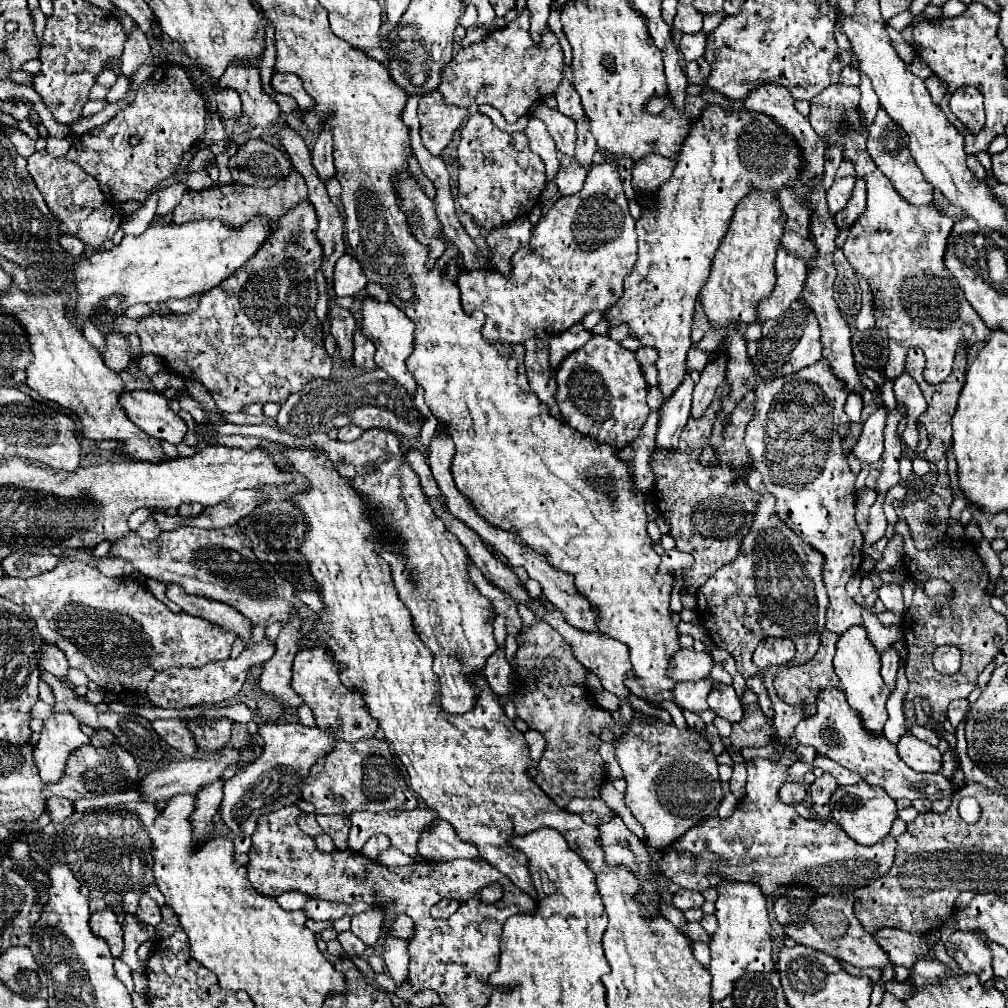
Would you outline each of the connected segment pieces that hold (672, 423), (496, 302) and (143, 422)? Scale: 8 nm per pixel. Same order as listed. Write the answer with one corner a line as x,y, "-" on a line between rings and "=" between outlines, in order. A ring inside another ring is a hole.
690,375
684,377
682,385
676,389
676,393
664,401
660,407
660,423
658,423
658,435
656,443
660,447
676,447
680,431
684,429
688,417
690,417
690,403
692,403
692,389
694,381
=
604,161
602,165
592,165
584,183
584,189
576,195
558,197
552,207
538,221
532,239
510,259
510,275
502,275
498,269
462,271
456,279
460,289
462,309
472,315
472,311
482,311
486,315
484,339
500,343
524,343
528,339
550,339
564,329
580,323
590,311
606,311
622,297
622,281
634,269
636,263
636,229
634,219
628,211
628,201
624,195
622,181
616,171
616,161
=
126,391
120,395
126,415
144,433
178,445
186,437
186,423
168,407
164,395
156,391

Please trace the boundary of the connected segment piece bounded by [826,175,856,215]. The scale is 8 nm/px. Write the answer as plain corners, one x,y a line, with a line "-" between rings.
854,175
836,179
836,181
832,183
832,187
826,191
826,197
828,197
828,211
830,211
832,215
836,215
836,213
846,205
846,201
850,199
854,181
856,181

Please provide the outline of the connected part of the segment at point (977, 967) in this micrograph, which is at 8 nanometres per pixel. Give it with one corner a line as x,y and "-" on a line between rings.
954,931
946,945
946,953
956,959
962,973
976,973
980,983
990,981
992,975
992,951
984,945
986,939
980,933

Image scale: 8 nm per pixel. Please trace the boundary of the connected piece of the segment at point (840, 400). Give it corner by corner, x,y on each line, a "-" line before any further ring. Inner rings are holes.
822,359
790,377
760,383
756,389
756,413
746,429
744,443
752,465
762,473
768,493
776,499
776,515
802,541
824,555
822,579
830,599
826,629
844,633
852,625
862,625
860,605
846,593
846,583
862,565
862,533
854,521
854,481
842,451
838,425
848,425
844,413
848,397
846,385
836,379

